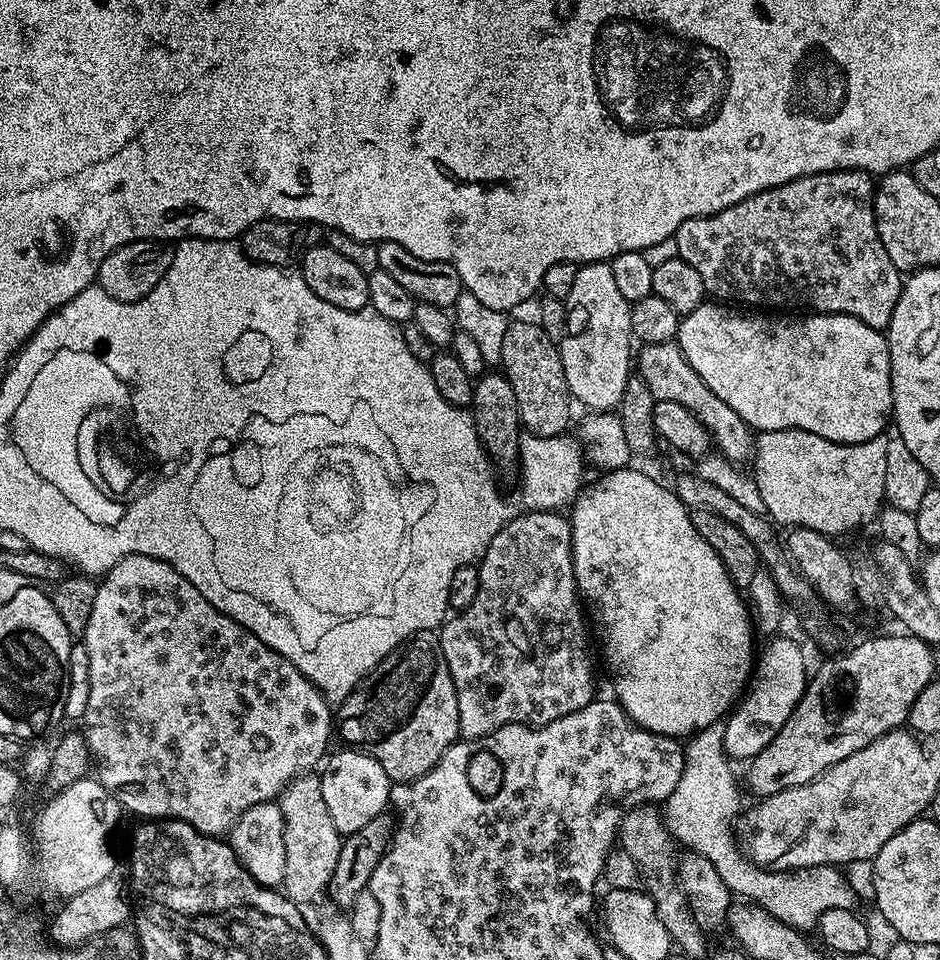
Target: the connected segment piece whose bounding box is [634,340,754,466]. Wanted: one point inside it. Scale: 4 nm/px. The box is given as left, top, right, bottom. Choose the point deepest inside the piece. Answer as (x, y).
(663, 368)

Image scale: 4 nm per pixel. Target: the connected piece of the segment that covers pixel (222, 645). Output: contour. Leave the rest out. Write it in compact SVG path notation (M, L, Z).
M134 554L122 558L122 562L104 573L96 585L94 610L90 610L90 622L86 622L82 643L86 646L86 654L90 654L90 702L82 721L82 735L88 743L88 755L94 761L95 779L120 803L125 813L142 816L138 818L185 820L204 835L220 838L250 806L275 801L290 781L311 773L315 769L312 767L316 763L319 765L329 751L328 739L334 736L334 712L326 697L294 665L282 658L282 654L234 622L234 618L210 606L178 570L158 558Z

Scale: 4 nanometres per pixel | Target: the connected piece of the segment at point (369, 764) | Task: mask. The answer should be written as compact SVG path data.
M359 750L344 751L348 752L333 751L323 765L324 772L319 773L326 810L330 810L330 818L341 837L349 836L354 830L362 830L366 822L374 822L374 818L385 815L393 785L386 770L382 770L382 766L373 756L367 756Z

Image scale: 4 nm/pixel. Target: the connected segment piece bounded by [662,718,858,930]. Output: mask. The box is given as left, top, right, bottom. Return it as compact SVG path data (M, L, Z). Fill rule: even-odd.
M725 719L715 720L702 731L693 733L685 743L682 777L662 806L668 832L679 845L685 845L695 855L705 856L714 870L718 870L733 897L766 909L786 926L815 929L826 910L837 908L856 912L856 892L837 865L772 872L768 868L757 868L734 843L734 821L741 815L742 807L733 765L722 749L726 726Z

